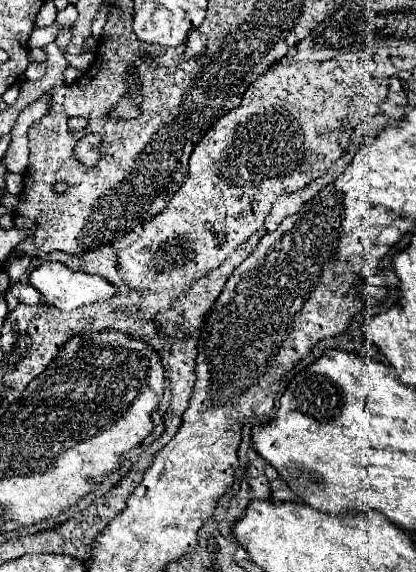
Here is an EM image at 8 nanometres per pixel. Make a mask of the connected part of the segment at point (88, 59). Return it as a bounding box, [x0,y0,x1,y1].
[64,51,95,72]

